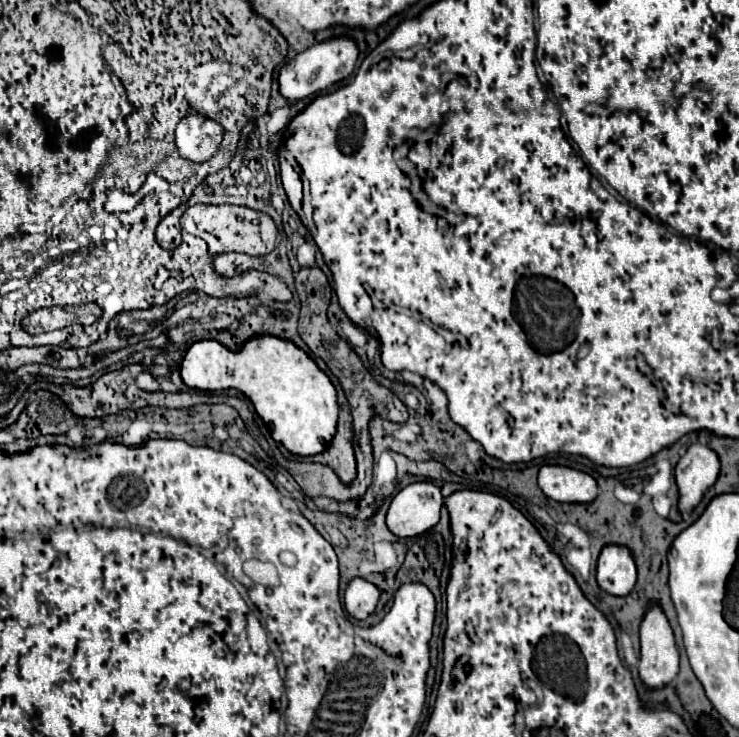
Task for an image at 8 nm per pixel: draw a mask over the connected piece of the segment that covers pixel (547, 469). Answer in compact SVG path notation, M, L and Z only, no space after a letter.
M543 465L539 487L549 499L559 503L585 505L597 497L597 483L591 475L561 465Z

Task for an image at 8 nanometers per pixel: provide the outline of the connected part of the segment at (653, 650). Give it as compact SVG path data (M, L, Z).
M653 605L641 623L639 677L649 691L671 685L679 673L679 651L665 613Z

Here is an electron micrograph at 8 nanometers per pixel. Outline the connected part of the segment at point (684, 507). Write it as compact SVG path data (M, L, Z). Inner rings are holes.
M693 443L675 465L675 481L679 487L679 513L691 513L703 499L705 491L717 481L719 457L707 445Z

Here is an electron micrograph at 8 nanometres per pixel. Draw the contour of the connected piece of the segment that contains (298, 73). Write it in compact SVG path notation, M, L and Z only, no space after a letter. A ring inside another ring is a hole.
M337 37L337 39L331 39L331 41L317 43L317 45L309 47L307 51L297 53L291 61L287 61L281 67L281 71L279 71L279 93L287 101L307 99L311 95L331 87L333 83L339 83L339 81L347 79L355 69L357 55L359 55L357 45L347 37Z

